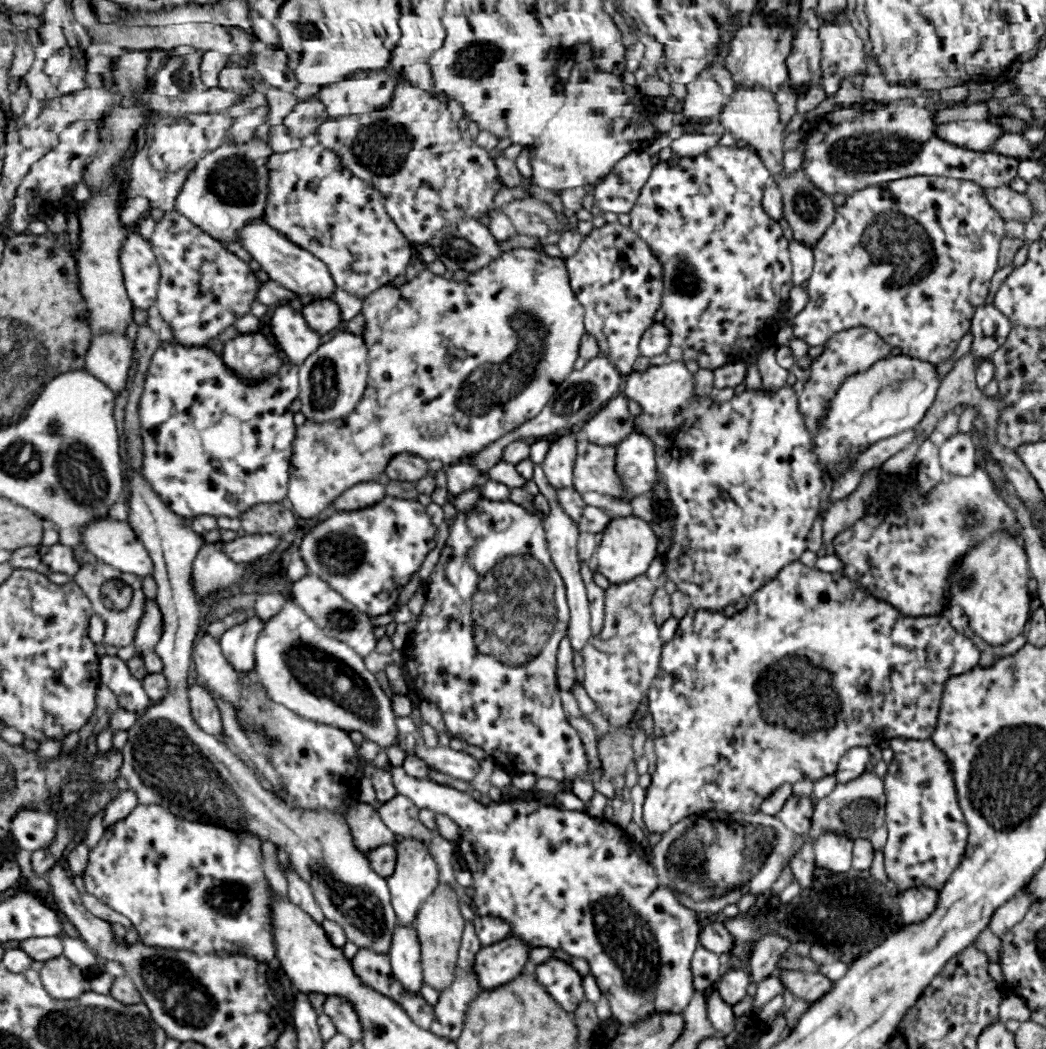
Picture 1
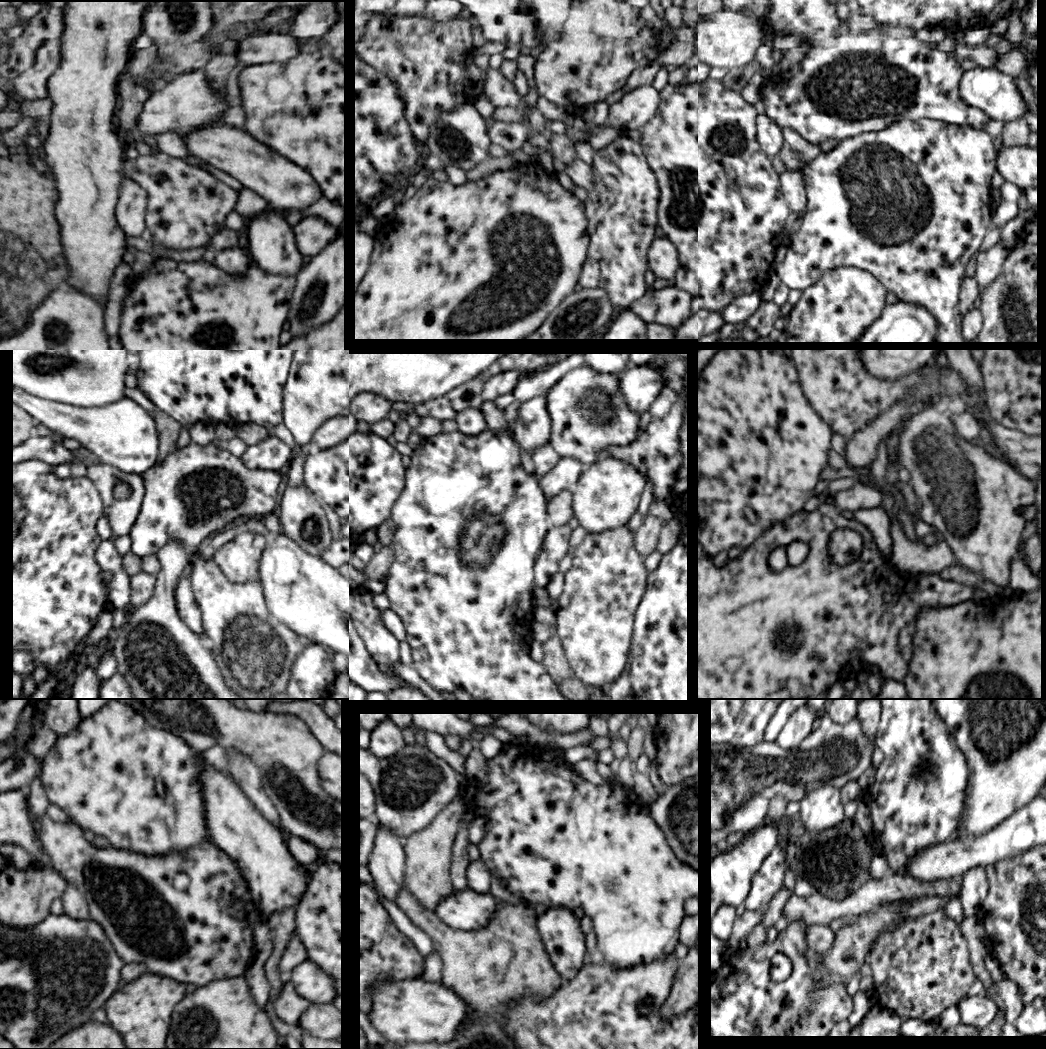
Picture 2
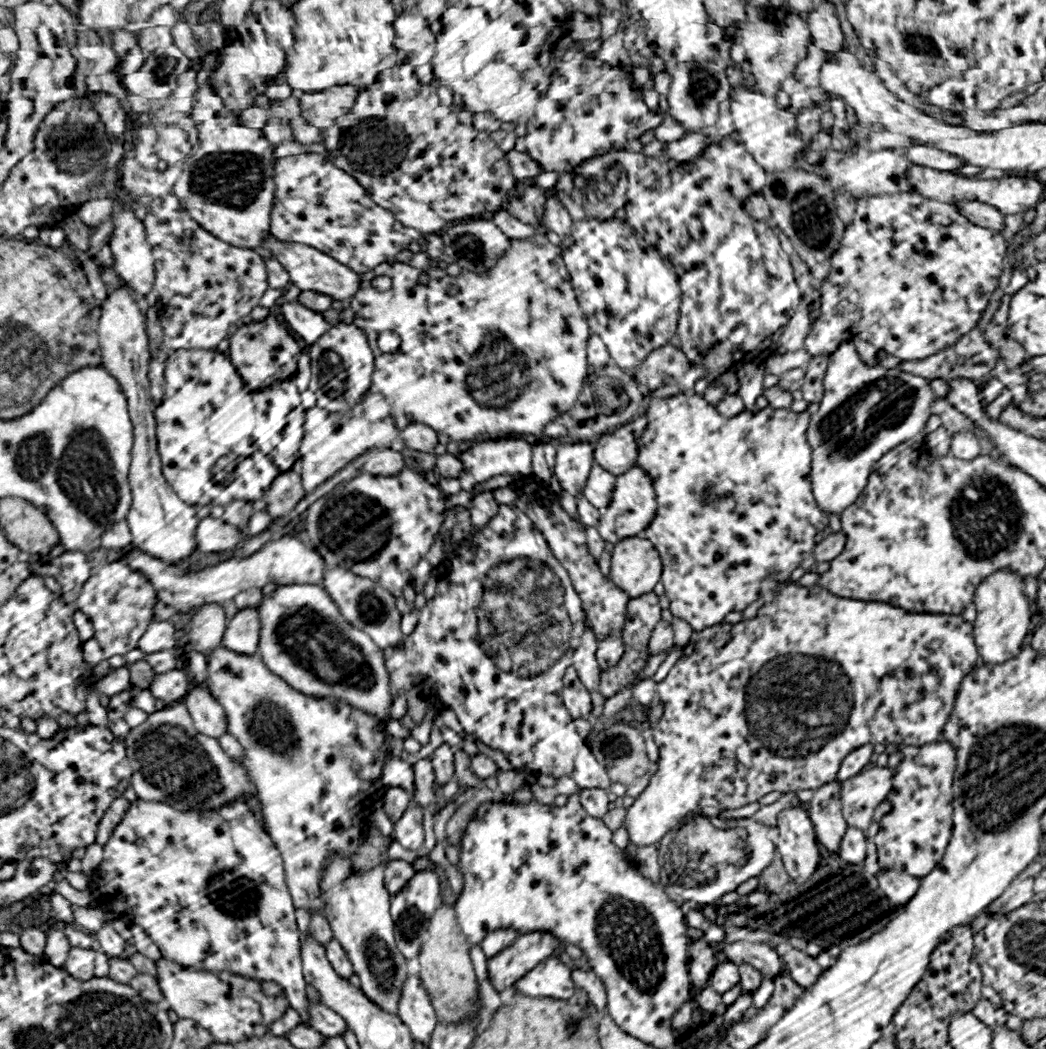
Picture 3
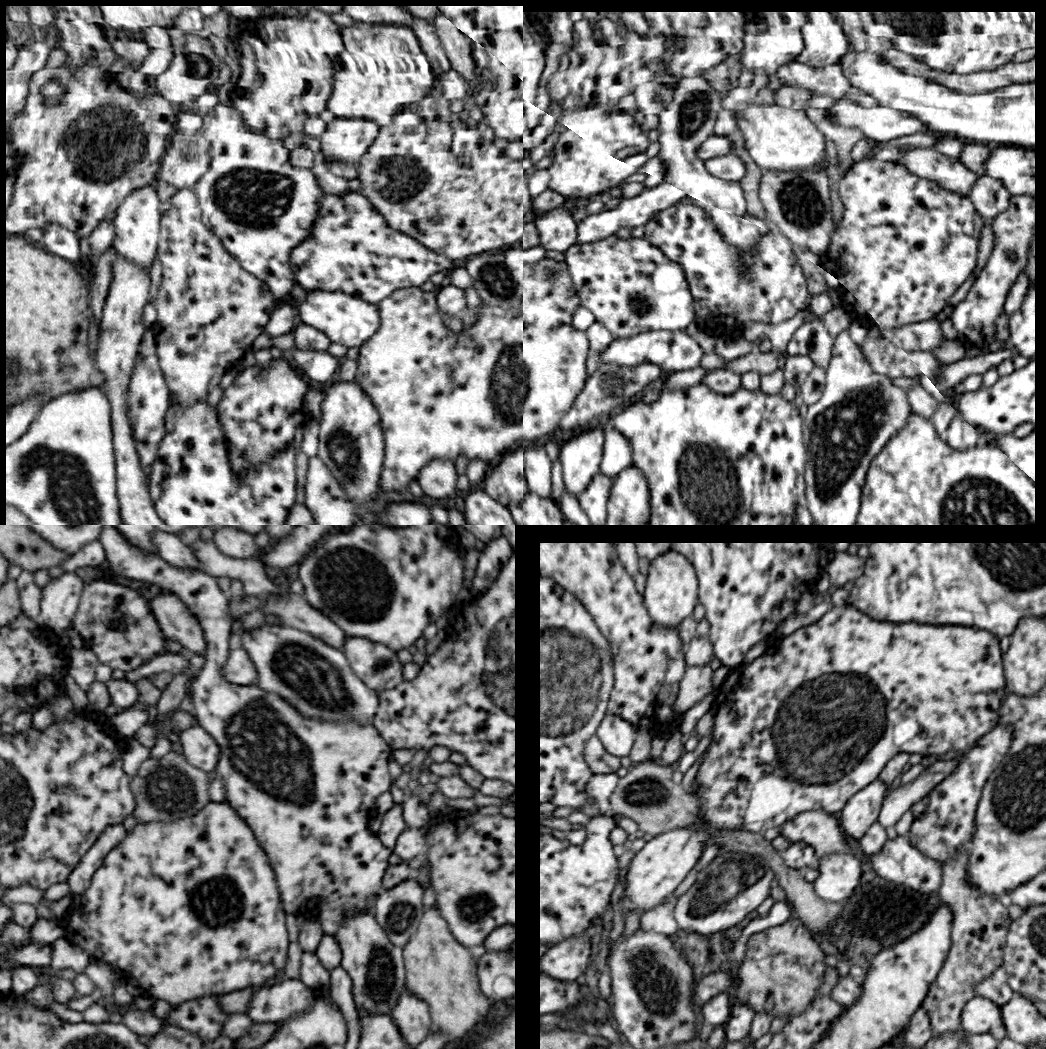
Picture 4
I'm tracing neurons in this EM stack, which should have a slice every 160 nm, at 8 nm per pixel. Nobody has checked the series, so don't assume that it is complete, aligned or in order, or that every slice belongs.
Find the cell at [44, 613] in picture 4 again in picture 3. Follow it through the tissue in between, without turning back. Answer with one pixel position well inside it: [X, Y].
[70, 570]

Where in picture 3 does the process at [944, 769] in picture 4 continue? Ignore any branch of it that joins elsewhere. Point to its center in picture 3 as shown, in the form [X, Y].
[860, 795]

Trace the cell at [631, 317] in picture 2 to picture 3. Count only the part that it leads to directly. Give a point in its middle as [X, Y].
[617, 452]

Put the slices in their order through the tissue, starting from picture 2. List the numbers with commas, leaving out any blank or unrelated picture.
2, 1, 3, 4

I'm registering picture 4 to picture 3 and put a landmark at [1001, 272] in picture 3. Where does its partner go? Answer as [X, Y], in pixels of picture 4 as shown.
[986, 249]

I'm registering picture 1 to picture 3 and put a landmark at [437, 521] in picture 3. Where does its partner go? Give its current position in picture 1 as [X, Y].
[424, 541]

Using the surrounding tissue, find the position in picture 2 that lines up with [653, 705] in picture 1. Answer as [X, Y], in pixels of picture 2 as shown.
[634, 652]

